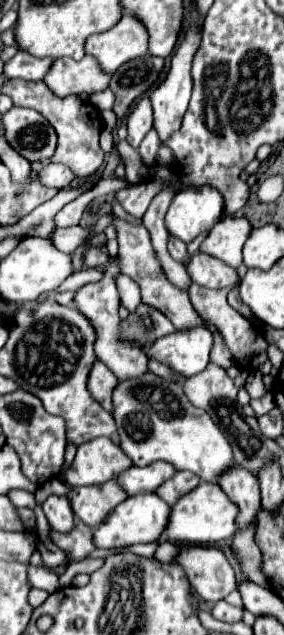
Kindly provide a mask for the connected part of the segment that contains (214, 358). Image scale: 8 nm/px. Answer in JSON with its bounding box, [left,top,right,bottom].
[208,324,234,370]

